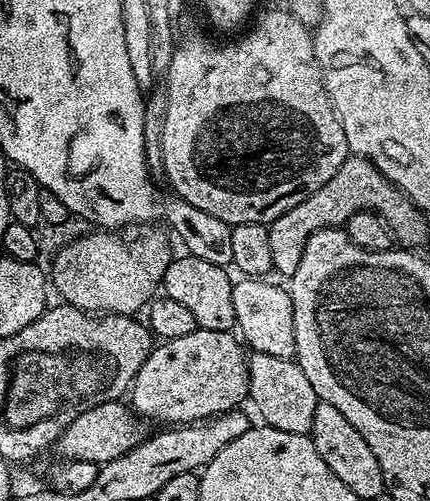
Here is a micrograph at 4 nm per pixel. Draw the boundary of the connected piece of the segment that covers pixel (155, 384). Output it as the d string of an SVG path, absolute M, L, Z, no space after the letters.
M197 327L181 339L169 339L152 348L129 390L130 408L148 418L168 421L171 427L202 423L208 417L228 413L248 400L248 360L244 342L234 332Z

